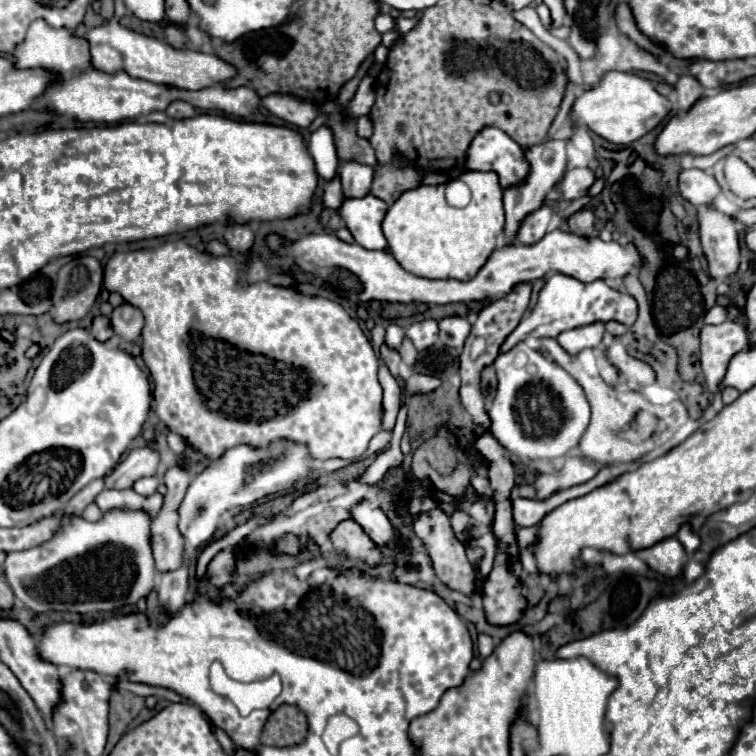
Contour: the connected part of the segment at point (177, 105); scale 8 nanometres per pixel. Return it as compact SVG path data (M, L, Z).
M176 100L174 104L170 104L170 106L166 108L166 114L168 114L170 118L182 120L182 118L192 118L192 116L196 116L196 110L194 110L194 106L190 106L190 104L182 102L182 100Z

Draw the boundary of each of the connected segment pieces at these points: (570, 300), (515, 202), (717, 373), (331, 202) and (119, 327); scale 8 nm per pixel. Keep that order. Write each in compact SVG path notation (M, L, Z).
M554 272L546 280L546 284L542 286L534 310L520 320L518 328L502 344L500 352L510 350L514 344L518 344L520 340L526 340L530 336L534 336L534 338L544 338L544 336L546 338L556 338L564 330L588 326L588 324L594 324L594 322L604 322L606 324L610 320L632 326L636 322L636 318L638 318L638 304L636 304L634 296L612 288L604 280L584 284L584 282L580 282L572 276L566 276L562 272Z
M548 140L544 144L536 144L534 148L526 150L526 158L530 162L530 174L528 174L528 178L522 184L504 190L504 212L506 212L504 238L506 238L506 244L514 244L522 220L528 214L536 212L538 208L542 208L542 204L546 200L546 194L550 190L554 190L554 186L562 180L562 176L566 172L566 164L568 164L566 142L564 140Z
M730 320L718 326L704 326L700 331L700 340L700 362L702 362L706 386L710 390L718 390L724 380L724 360L730 360L732 354L745 348L748 342L747 331L743 326Z
M336 176L334 180L330 180L324 188L324 207L339 210L344 202L344 196L342 196L342 186L340 186L340 178Z
M124 302L112 312L112 328L120 338L134 342L144 328L144 316L136 306Z

